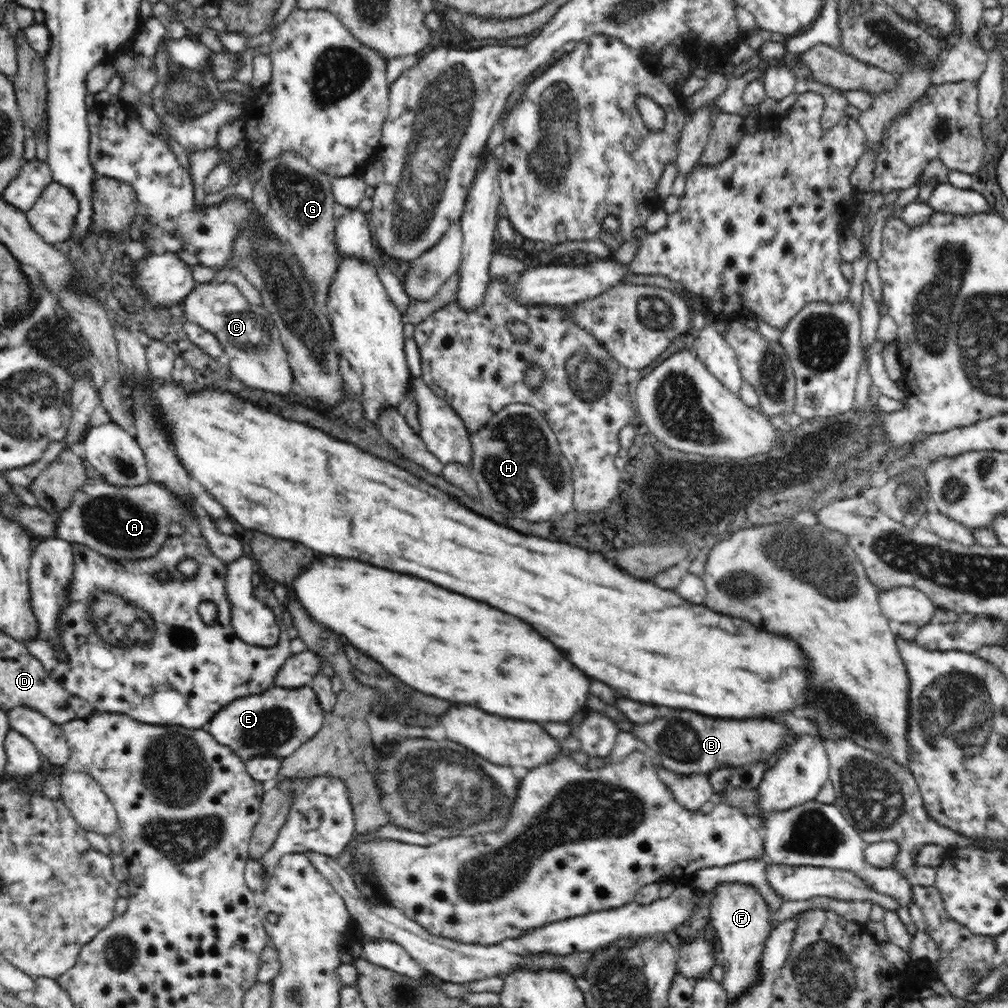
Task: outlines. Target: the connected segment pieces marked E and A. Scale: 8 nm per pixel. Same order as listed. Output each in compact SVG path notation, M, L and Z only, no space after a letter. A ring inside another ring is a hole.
M304 685L289 689L274 686L260 694L229 702L209 720L208 732L244 762L256 756L289 757L320 730L325 715L312 687Z
M104 480L94 484L85 484L80 490L74 492L70 506L58 513L57 530L54 538L86 545L110 559L143 559L154 556L159 551L164 541L170 536L171 523L178 522L184 530L192 531L206 539L214 556L222 559L222 562L230 564L244 556L242 545L245 536L243 534L226 536L219 532L216 519L195 503L193 496L191 497L192 505L186 505L166 485L154 483L154 481L148 481L146 484L138 486L114 486Z

